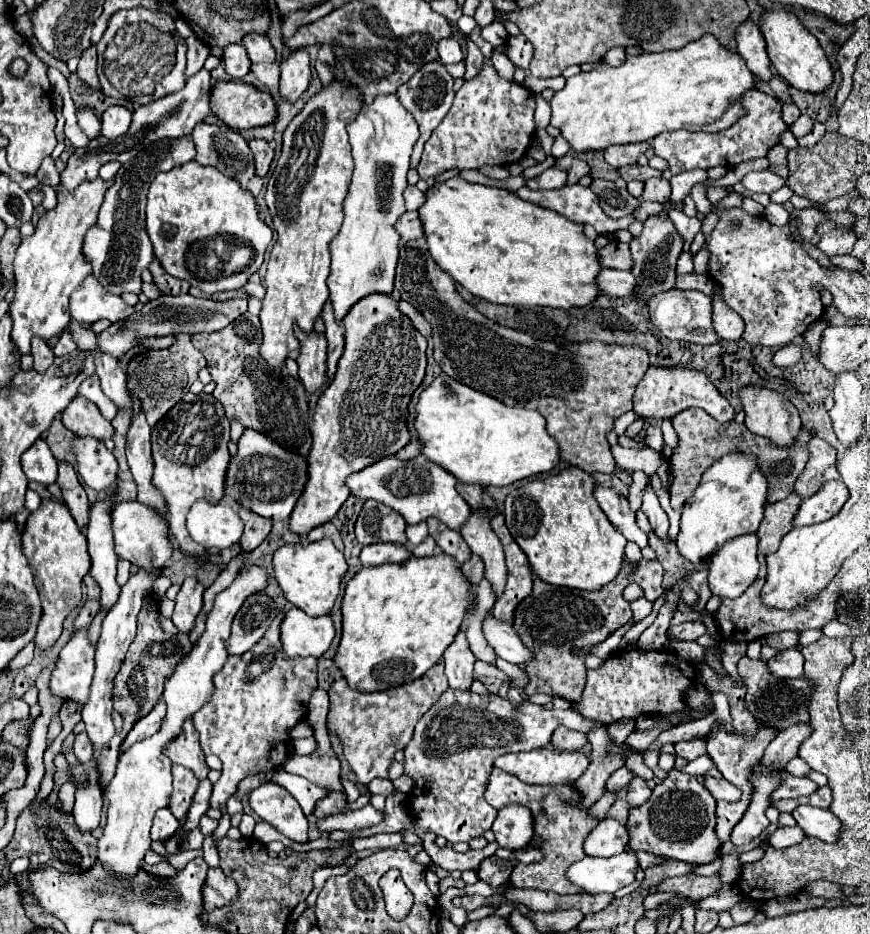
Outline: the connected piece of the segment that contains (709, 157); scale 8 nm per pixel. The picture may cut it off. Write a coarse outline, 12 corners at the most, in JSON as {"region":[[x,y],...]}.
{"region":[[763,91],[719,133],[665,131],[653,139],[673,175],[767,157],[787,129]]}

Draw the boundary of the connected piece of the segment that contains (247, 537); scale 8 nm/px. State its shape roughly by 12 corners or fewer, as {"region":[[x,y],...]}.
{"region":[[239,507],[245,523],[241,549],[253,551],[271,531],[271,521]]}

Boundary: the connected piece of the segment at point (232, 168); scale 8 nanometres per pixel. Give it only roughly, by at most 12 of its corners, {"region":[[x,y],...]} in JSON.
{"region":[[199,123],[191,137],[199,165],[213,165],[247,189],[251,149],[227,125]]}

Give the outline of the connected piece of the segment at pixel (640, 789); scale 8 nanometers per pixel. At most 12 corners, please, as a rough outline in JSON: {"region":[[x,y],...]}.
{"region":[[633,777],[627,787],[629,807],[643,805],[651,789],[641,777]]}

